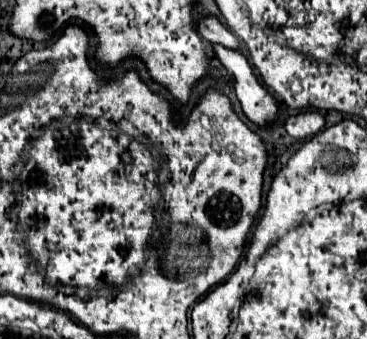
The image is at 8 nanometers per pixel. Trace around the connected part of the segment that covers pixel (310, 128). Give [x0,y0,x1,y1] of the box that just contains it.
[286,112,326,140]

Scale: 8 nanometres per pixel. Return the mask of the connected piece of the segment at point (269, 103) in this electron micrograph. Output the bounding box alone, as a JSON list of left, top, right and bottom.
[212,44,276,126]

